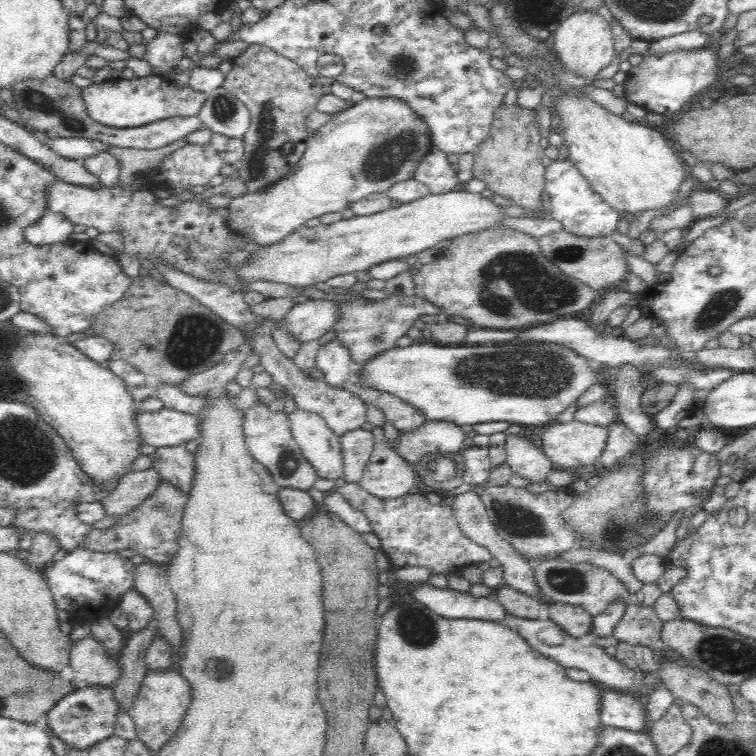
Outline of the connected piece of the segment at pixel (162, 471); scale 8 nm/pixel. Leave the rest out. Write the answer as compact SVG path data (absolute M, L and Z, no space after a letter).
M185 445L160 447L151 454L153 467L163 481L178 488L185 495L192 490L195 472L195 458Z

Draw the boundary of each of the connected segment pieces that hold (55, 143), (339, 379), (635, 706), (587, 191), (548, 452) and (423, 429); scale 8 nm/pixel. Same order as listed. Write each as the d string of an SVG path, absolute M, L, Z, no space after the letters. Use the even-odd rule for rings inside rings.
M78 137L54 138L45 144L56 154L80 162L86 158L90 158L90 156L94 156L94 154L106 152L106 149L108 149L108 146L104 142Z
M330 340L321 346L316 356L316 367L324 373L322 381L338 388L354 372L350 352L338 340Z
M604 688L601 690L599 721L604 727L622 728L636 732L647 732L648 721L645 718L644 700L634 694L622 693L613 689Z
M568 158L546 162L544 181L544 190L550 196L547 203L550 208L548 216L562 223L566 232L588 238L611 237L622 214L610 208L600 194L592 190L576 163Z
M577 420L566 424L554 424L544 430L540 448L556 469L570 470L578 466L590 467L591 465L600 468L598 460L606 444L608 429L608 426L592 426Z
M426 420L420 428L412 432L400 432L397 442L389 444L400 457L414 466L426 453L461 452L465 448L462 443L465 438L464 432L466 429L452 422Z

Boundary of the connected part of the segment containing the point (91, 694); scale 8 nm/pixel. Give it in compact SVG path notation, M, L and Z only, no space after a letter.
M88 685L84 689L74 689L63 696L54 707L47 712L46 730L61 738L68 747L86 750L100 740L113 735L116 722L118 702L114 698L114 689L110 685Z

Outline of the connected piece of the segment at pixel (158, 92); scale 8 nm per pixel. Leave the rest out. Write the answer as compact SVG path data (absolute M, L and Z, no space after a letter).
M159 75L133 79L106 80L103 83L92 83L81 89L82 98L88 116L107 127L136 128L155 123L170 117L194 116L200 110L207 94L192 90L189 86L178 87L170 80Z

